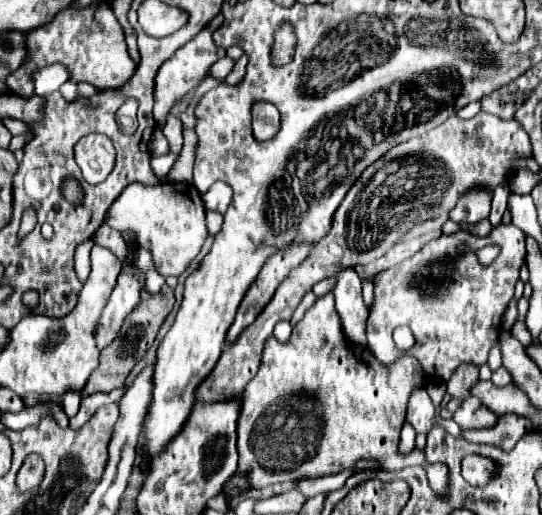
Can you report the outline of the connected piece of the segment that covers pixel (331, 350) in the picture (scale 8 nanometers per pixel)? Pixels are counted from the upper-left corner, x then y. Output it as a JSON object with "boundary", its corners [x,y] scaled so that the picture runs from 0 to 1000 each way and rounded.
{"boundary":[[[598,571],[598,575],[583,579],[579,594],[539,637],[539,652],[535,652],[531,664],[520,668],[506,652],[494,656],[494,664],[487,672],[480,718],[476,718],[476,726],[461,738],[461,746],[450,757],[443,812],[439,812],[439,882],[443,882],[443,893],[439,893],[435,924],[450,924],[454,920],[454,932],[465,940],[465,948],[487,948],[487,944],[498,944],[498,940],[513,940],[513,936],[528,936],[528,932],[546,932],[546,928],[590,928],[590,924],[605,924],[605,920],[624,920],[631,913],[653,909],[664,893],[694,893],[708,913],[723,913],[723,917],[731,917],[738,909],[749,909],[749,905],[760,905],[760,901],[782,901],[786,909],[793,909],[786,901],[786,893],[782,893],[782,878],[779,874],[764,870],[760,878],[742,882],[738,870],[734,870],[734,862],[738,862],[738,835],[742,835],[742,823],[749,816],[749,792],[753,792],[756,765],[768,753],[779,753],[786,746],[786,738],[790,734],[786,734],[775,703],[764,691],[756,691],[756,687],[745,687],[727,707],[708,711],[708,707],[701,707],[686,691],[686,683],[679,676],[642,664],[638,652],[635,652],[635,645],[631,645],[631,637],[627,637],[627,614],[624,614],[624,606],[616,598],[616,575],[613,571]]]}

